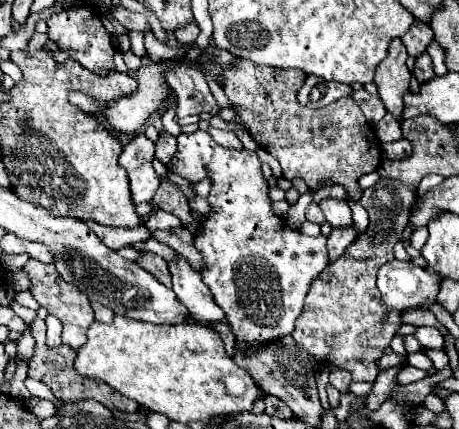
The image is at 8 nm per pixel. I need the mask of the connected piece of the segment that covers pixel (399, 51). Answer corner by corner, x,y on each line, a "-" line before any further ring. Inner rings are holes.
392,39
386,59
376,67
374,83
386,111
392,113
396,121
402,121
400,111
404,111
404,95
408,93
410,79
412,75
406,67
404,43
400,39

